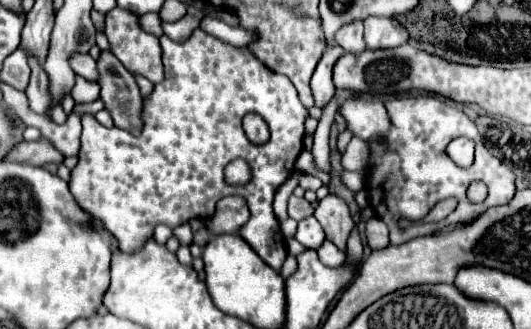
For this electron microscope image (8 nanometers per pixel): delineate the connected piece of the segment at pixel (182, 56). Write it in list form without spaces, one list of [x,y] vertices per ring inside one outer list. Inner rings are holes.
[[[194,29],[194,33],[192,33],[186,41],[182,41],[182,43],[176,43],[176,41],[172,41],[170,37],[162,35],[162,37],[160,37],[160,47],[162,47],[162,61],[164,61],[166,79],[164,79],[164,83],[158,83],[158,85],[154,87],[154,93],[150,95],[150,99],[144,99],[144,131],[142,131],[140,137],[134,137],[134,135],[130,135],[128,131],[118,129],[118,127],[106,129],[106,127],[102,127],[102,125],[96,121],[96,117],[90,115],[90,113],[86,113],[86,115],[82,117],[82,147],[80,147],[80,155],[78,155],[80,161],[78,161],[78,165],[72,169],[72,181],[70,181],[70,191],[72,191],[74,199],[76,199],[76,203],[78,203],[88,215],[92,215],[92,217],[104,221],[106,229],[118,239],[120,249],[132,251],[132,249],[140,249],[140,245],[144,245],[144,241],[146,241],[148,237],[152,237],[152,231],[154,231],[154,227],[156,227],[158,223],[164,223],[164,225],[168,225],[168,227],[176,227],[176,225],[186,223],[186,221],[190,221],[190,219],[208,219],[208,217],[212,217],[214,205],[216,205],[218,199],[222,199],[222,197],[226,197],[226,195],[240,195],[240,197],[244,197],[244,199],[248,201],[250,221],[248,221],[238,233],[250,243],[250,247],[252,247],[272,269],[280,271],[280,267],[282,267],[282,263],[284,263],[284,259],[286,259],[286,247],[284,247],[284,237],[282,237],[282,231],[280,231],[280,223],[278,223],[278,219],[276,219],[276,215],[274,215],[274,211],[272,211],[272,201],[274,201],[274,193],[278,191],[278,187],[294,173],[294,163],[296,163],[300,151],[304,149],[304,121],[306,121],[306,117],[308,117],[306,107],[302,107],[302,103],[300,103],[300,99],[298,99],[298,93],[294,91],[294,85],[292,85],[284,75],[276,75],[276,73],[272,73],[270,69],[266,69],[266,67],[250,53],[250,49],[246,49],[246,47],[240,47],[240,49],[238,49],[238,47],[232,47],[232,45],[228,45],[228,43],[224,43],[224,41],[220,41],[220,39],[212,37],[212,35],[208,35],[208,33],[204,33],[202,29]],[[246,113],[258,113],[258,115],[262,115],[262,117],[268,119],[268,123],[270,123],[270,141],[268,141],[268,143],[264,143],[264,145],[252,145],[252,143],[246,139],[246,135],[244,135],[244,131],[242,131],[242,117],[244,117]],[[238,157],[242,157],[242,159],[246,159],[246,161],[250,163],[250,167],[252,167],[252,181],[250,181],[248,185],[244,185],[244,187],[230,187],[230,185],[224,183],[224,167],[226,167],[230,161],[238,159]]]

